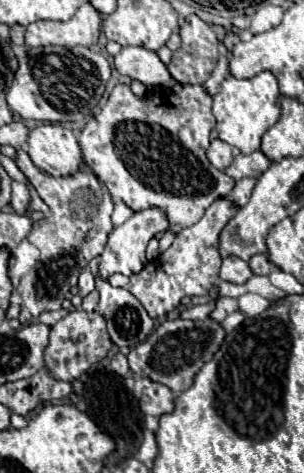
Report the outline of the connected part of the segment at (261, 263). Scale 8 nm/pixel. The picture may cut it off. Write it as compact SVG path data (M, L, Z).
M255 255L255 257L251 257L249 267L253 269L255 275L269 275L269 273L273 273L273 271L279 271L279 267L275 267L275 265L269 261L267 255Z

